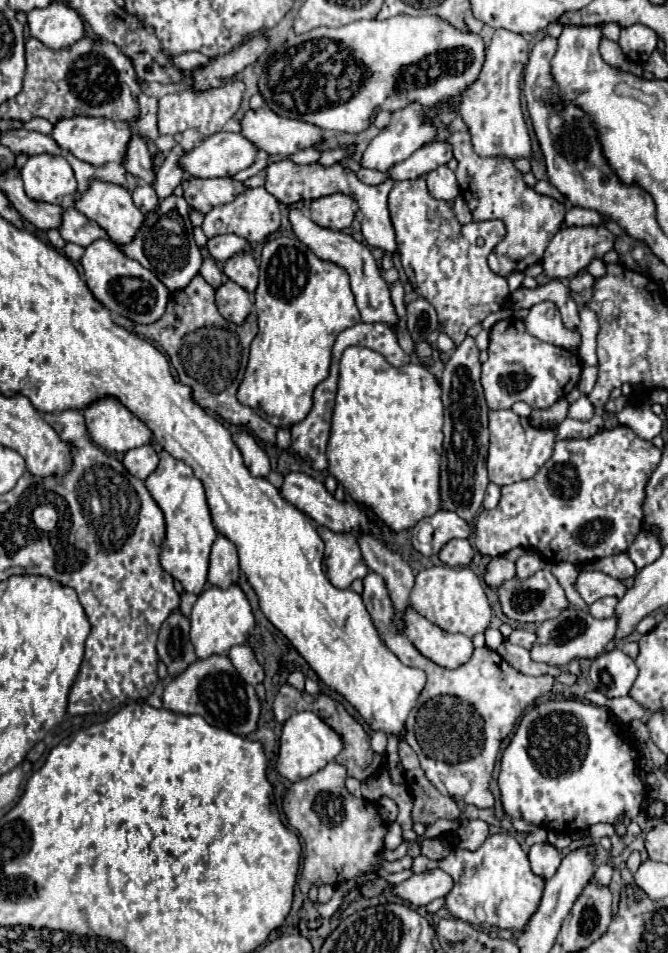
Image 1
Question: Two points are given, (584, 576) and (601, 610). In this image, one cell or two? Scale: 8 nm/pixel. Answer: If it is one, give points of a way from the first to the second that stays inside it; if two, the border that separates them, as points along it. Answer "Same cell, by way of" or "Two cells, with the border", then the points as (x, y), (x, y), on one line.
Two cells, with the border (588, 606), (591, 606), (593, 603), (595, 603), (595, 601), (598, 601), (603, 597), (616, 597), (616, 600), (619, 600)

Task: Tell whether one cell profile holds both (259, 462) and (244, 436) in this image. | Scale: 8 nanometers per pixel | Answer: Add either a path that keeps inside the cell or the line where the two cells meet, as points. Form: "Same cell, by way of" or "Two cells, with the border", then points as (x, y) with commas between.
Same cell, by way of (248, 449)

